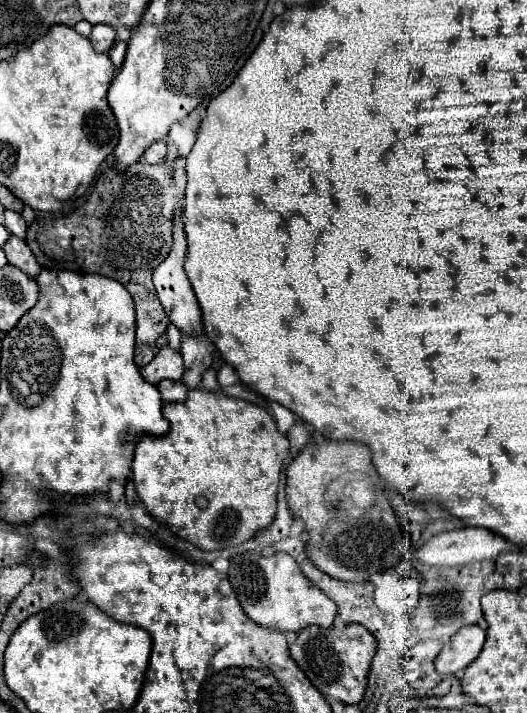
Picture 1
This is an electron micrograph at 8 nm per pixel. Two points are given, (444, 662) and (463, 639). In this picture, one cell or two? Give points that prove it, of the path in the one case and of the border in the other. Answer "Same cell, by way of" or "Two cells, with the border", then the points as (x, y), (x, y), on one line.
Same cell, by way of (456, 653)

